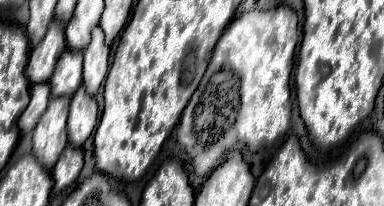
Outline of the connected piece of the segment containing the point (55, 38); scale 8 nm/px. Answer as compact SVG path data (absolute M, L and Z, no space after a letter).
M53 20L49 24L49 32L41 40L41 44L37 44L37 48L31 50L31 58L27 64L27 76L29 76L31 84L47 82L51 78L55 62L61 56L61 52L65 50L65 32L63 30L65 30L65 26L59 20Z

